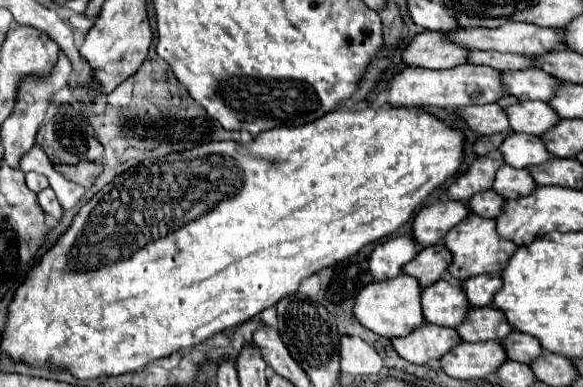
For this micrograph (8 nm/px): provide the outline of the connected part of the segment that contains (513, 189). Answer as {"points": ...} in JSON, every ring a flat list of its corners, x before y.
{"points":[[500,166,492,184,492,190,504,198,520,198,524,194,530,194,536,188,536,182,532,182,532,176,528,170,518,170,512,166]]}

